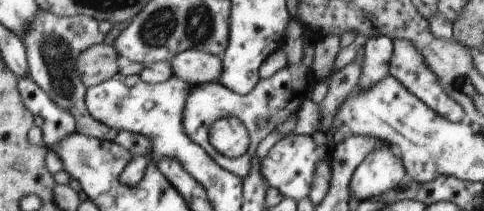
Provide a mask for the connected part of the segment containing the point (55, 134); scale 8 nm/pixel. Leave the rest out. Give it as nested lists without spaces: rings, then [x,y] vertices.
[[[31,77],[19,79],[19,90],[27,108],[39,120],[42,140],[47,149],[77,132],[77,123],[71,113],[62,109]]]

